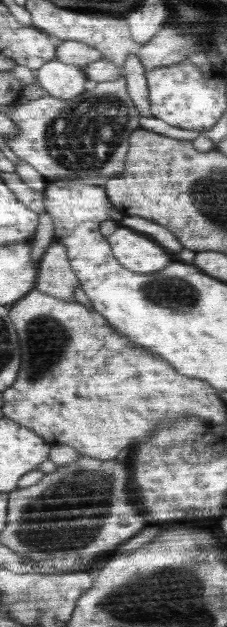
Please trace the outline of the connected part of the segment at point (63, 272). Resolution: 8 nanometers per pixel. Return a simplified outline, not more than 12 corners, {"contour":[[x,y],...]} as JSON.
{"contour":[[52,242],[39,263],[35,290],[75,301],[81,284],[65,246]]}

